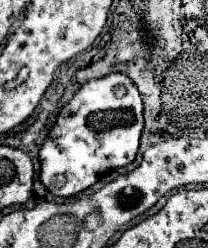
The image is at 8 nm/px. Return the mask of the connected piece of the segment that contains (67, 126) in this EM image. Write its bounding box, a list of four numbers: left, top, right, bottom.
[39,74,143,198]

